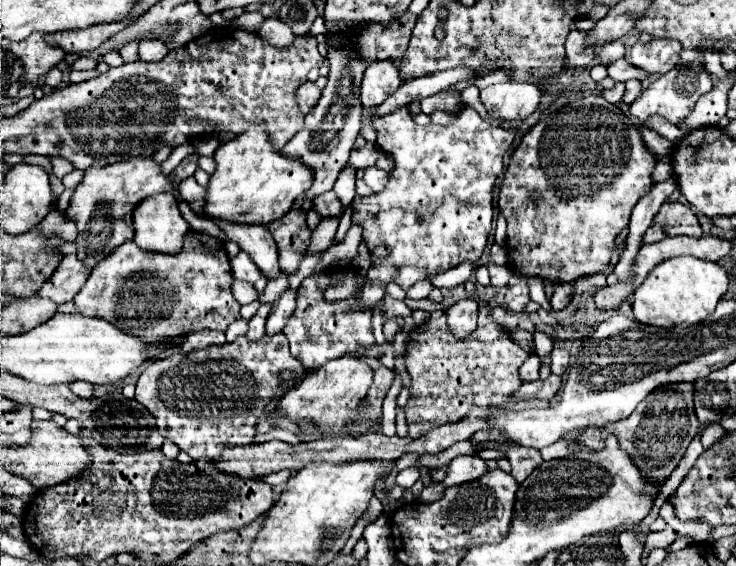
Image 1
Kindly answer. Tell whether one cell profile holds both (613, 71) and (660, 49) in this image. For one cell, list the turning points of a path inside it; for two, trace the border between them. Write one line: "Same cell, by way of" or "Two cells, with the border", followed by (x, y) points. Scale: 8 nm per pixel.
Two cells, with the border (629, 60), (634, 66), (637, 66), (638, 68), (641, 68), (642, 70), (648, 72), (648, 74), (651, 77)

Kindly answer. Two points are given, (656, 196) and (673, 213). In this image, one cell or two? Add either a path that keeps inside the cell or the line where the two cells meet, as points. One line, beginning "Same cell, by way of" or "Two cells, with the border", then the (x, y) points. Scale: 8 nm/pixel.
Two cells, with the border (641, 245), (641, 237), (644, 236), (652, 225), (652, 220), (655, 219), (662, 204), (668, 201)

